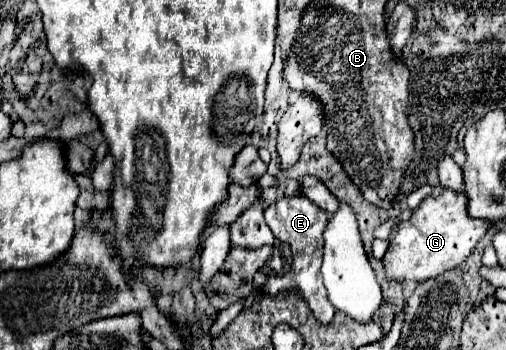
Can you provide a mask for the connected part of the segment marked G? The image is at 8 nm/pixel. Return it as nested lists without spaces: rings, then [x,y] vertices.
[[[444,188],[442,194],[438,194],[436,198],[426,196],[414,210],[412,218],[398,224],[394,244],[382,258],[388,280],[426,282],[452,268],[458,268],[474,252],[476,244],[490,228],[488,220],[470,218],[466,208],[468,208],[466,192],[454,192]]]

